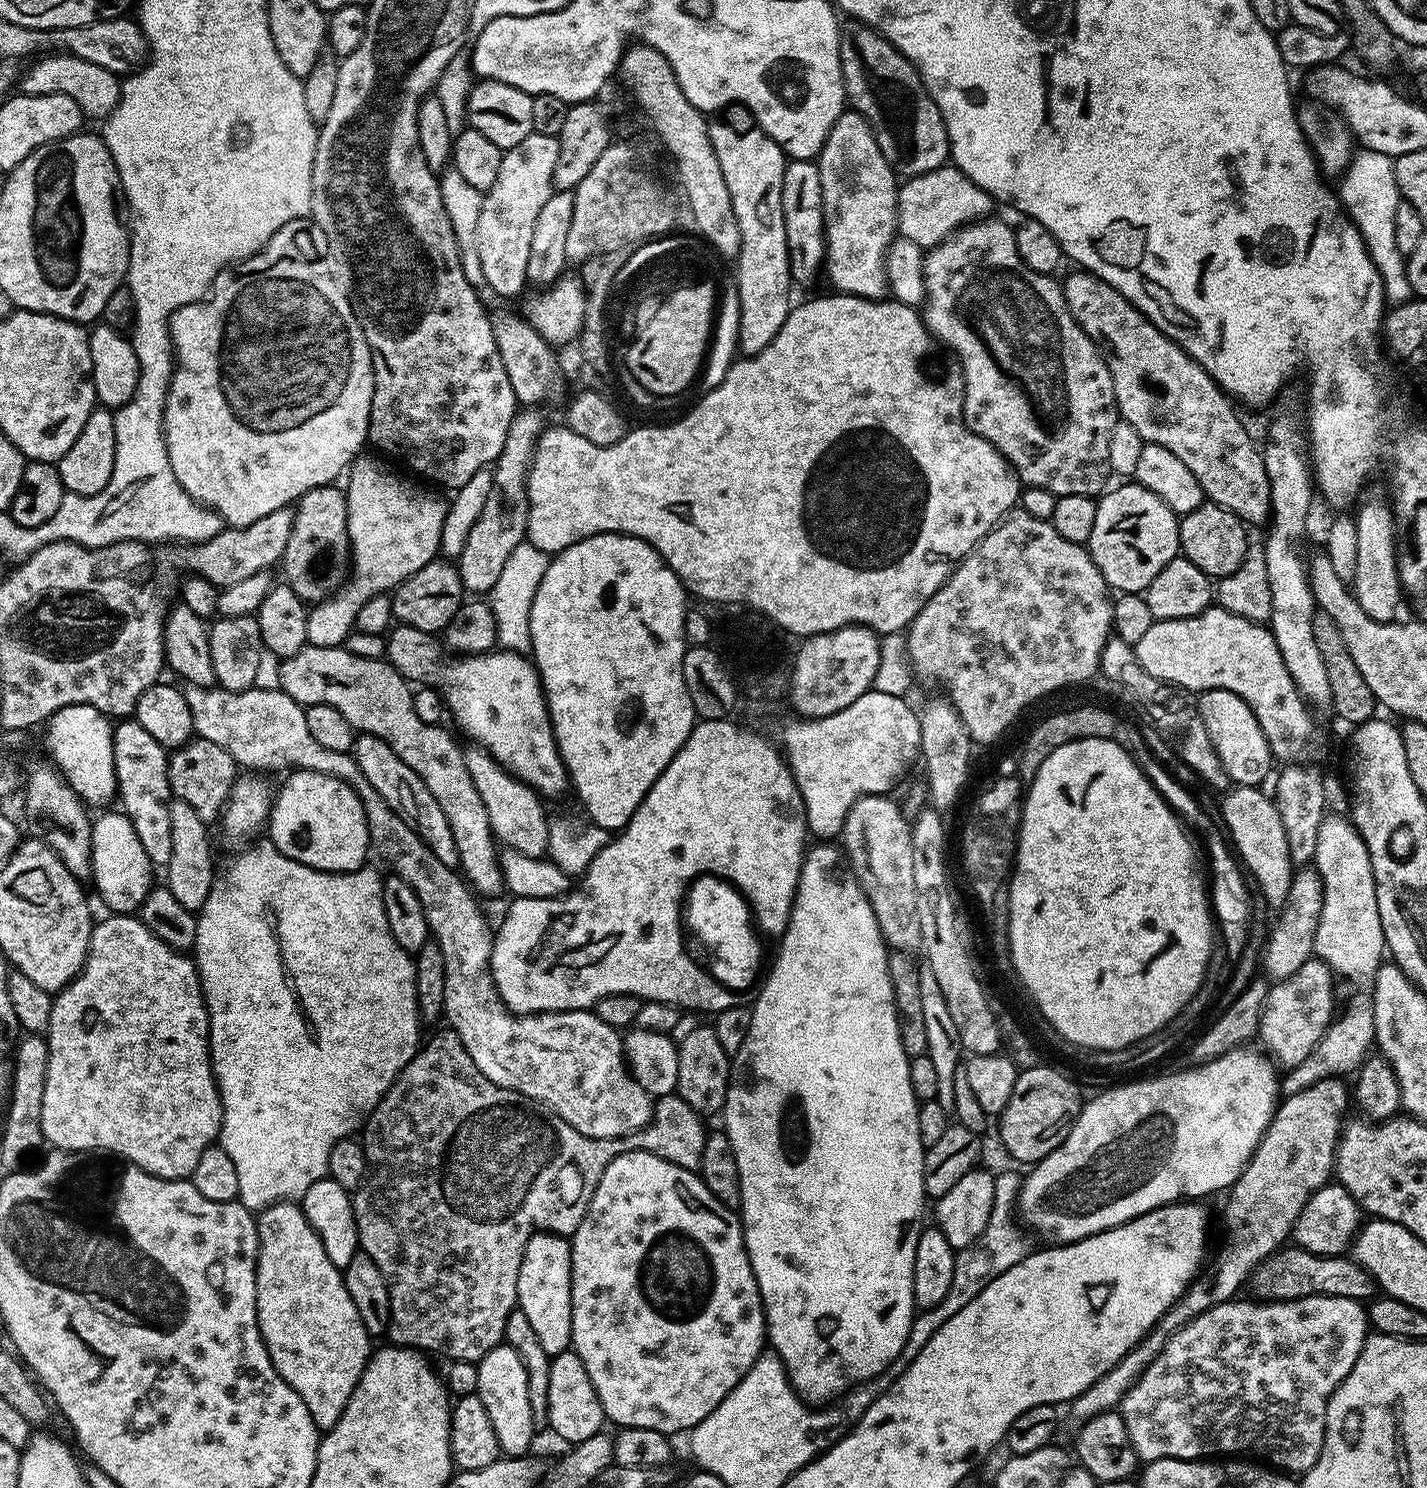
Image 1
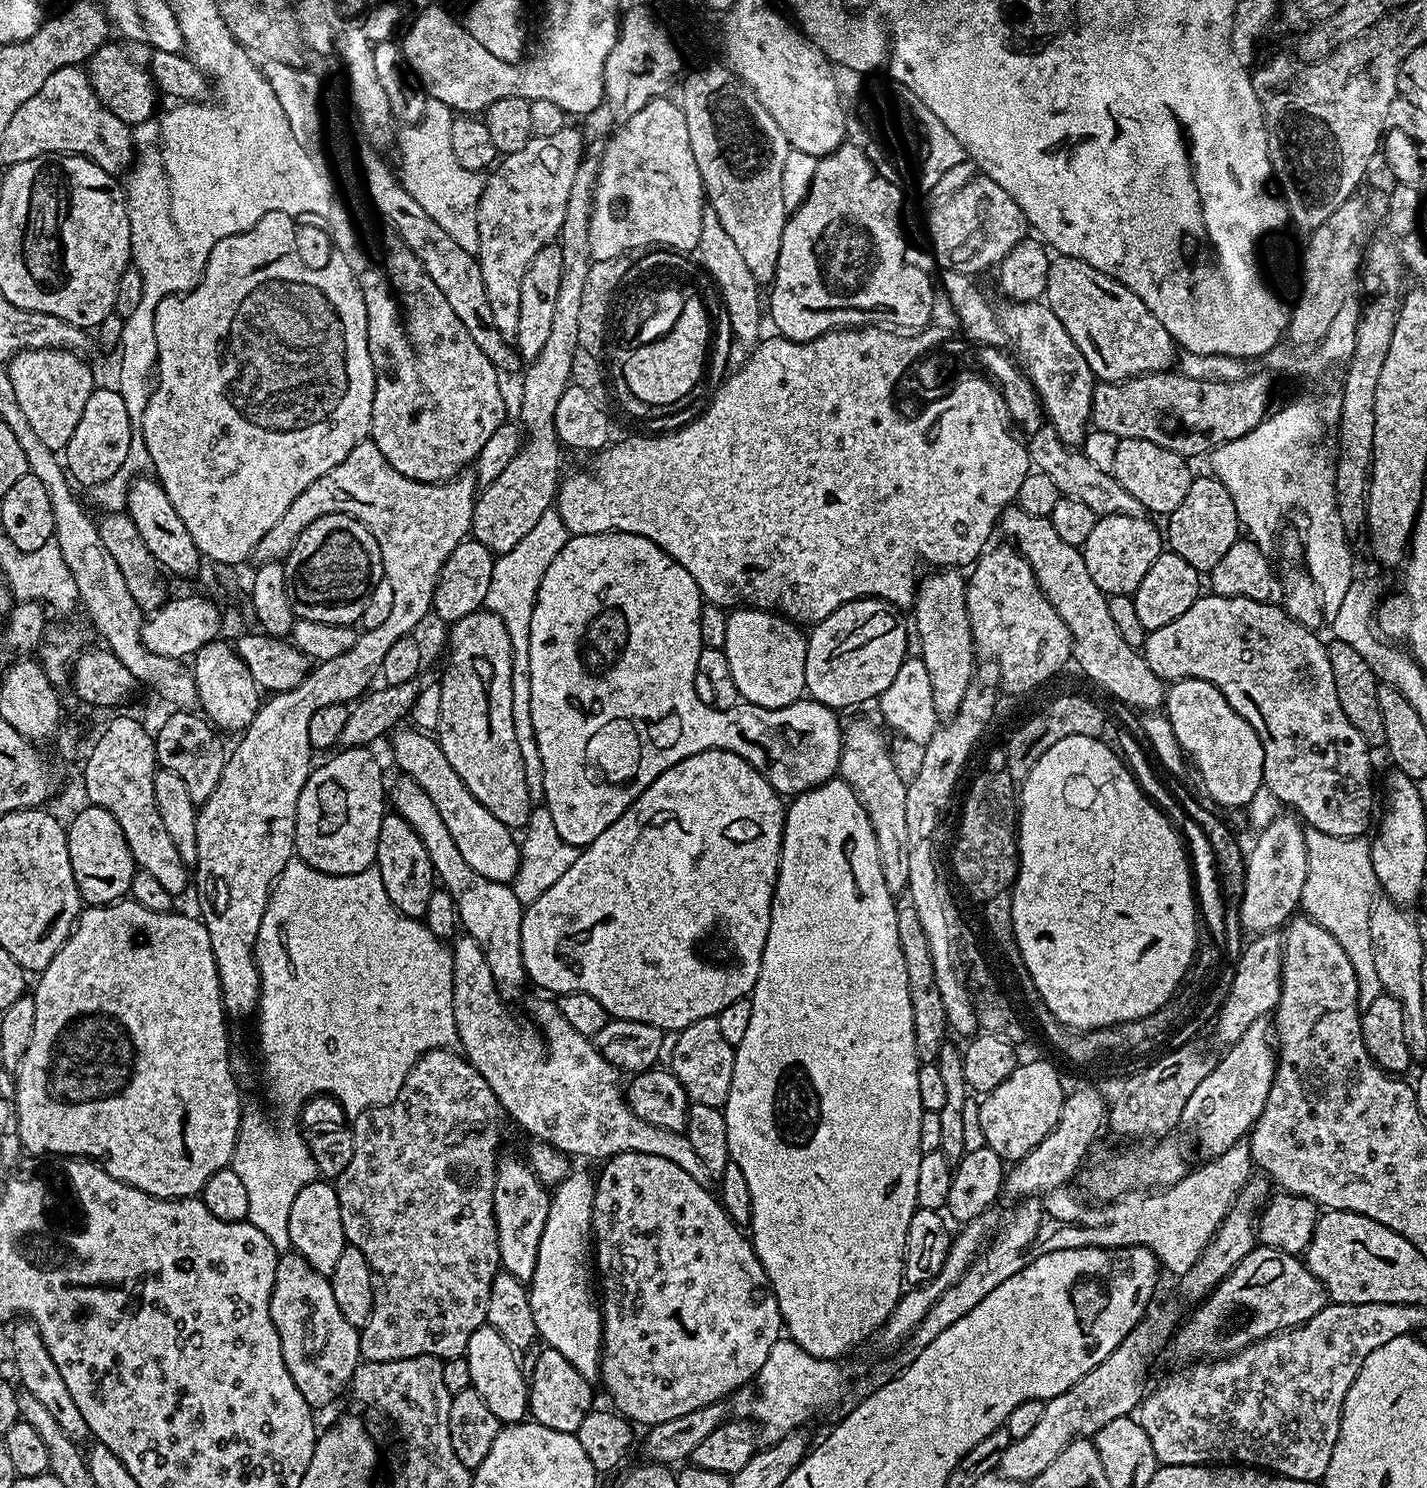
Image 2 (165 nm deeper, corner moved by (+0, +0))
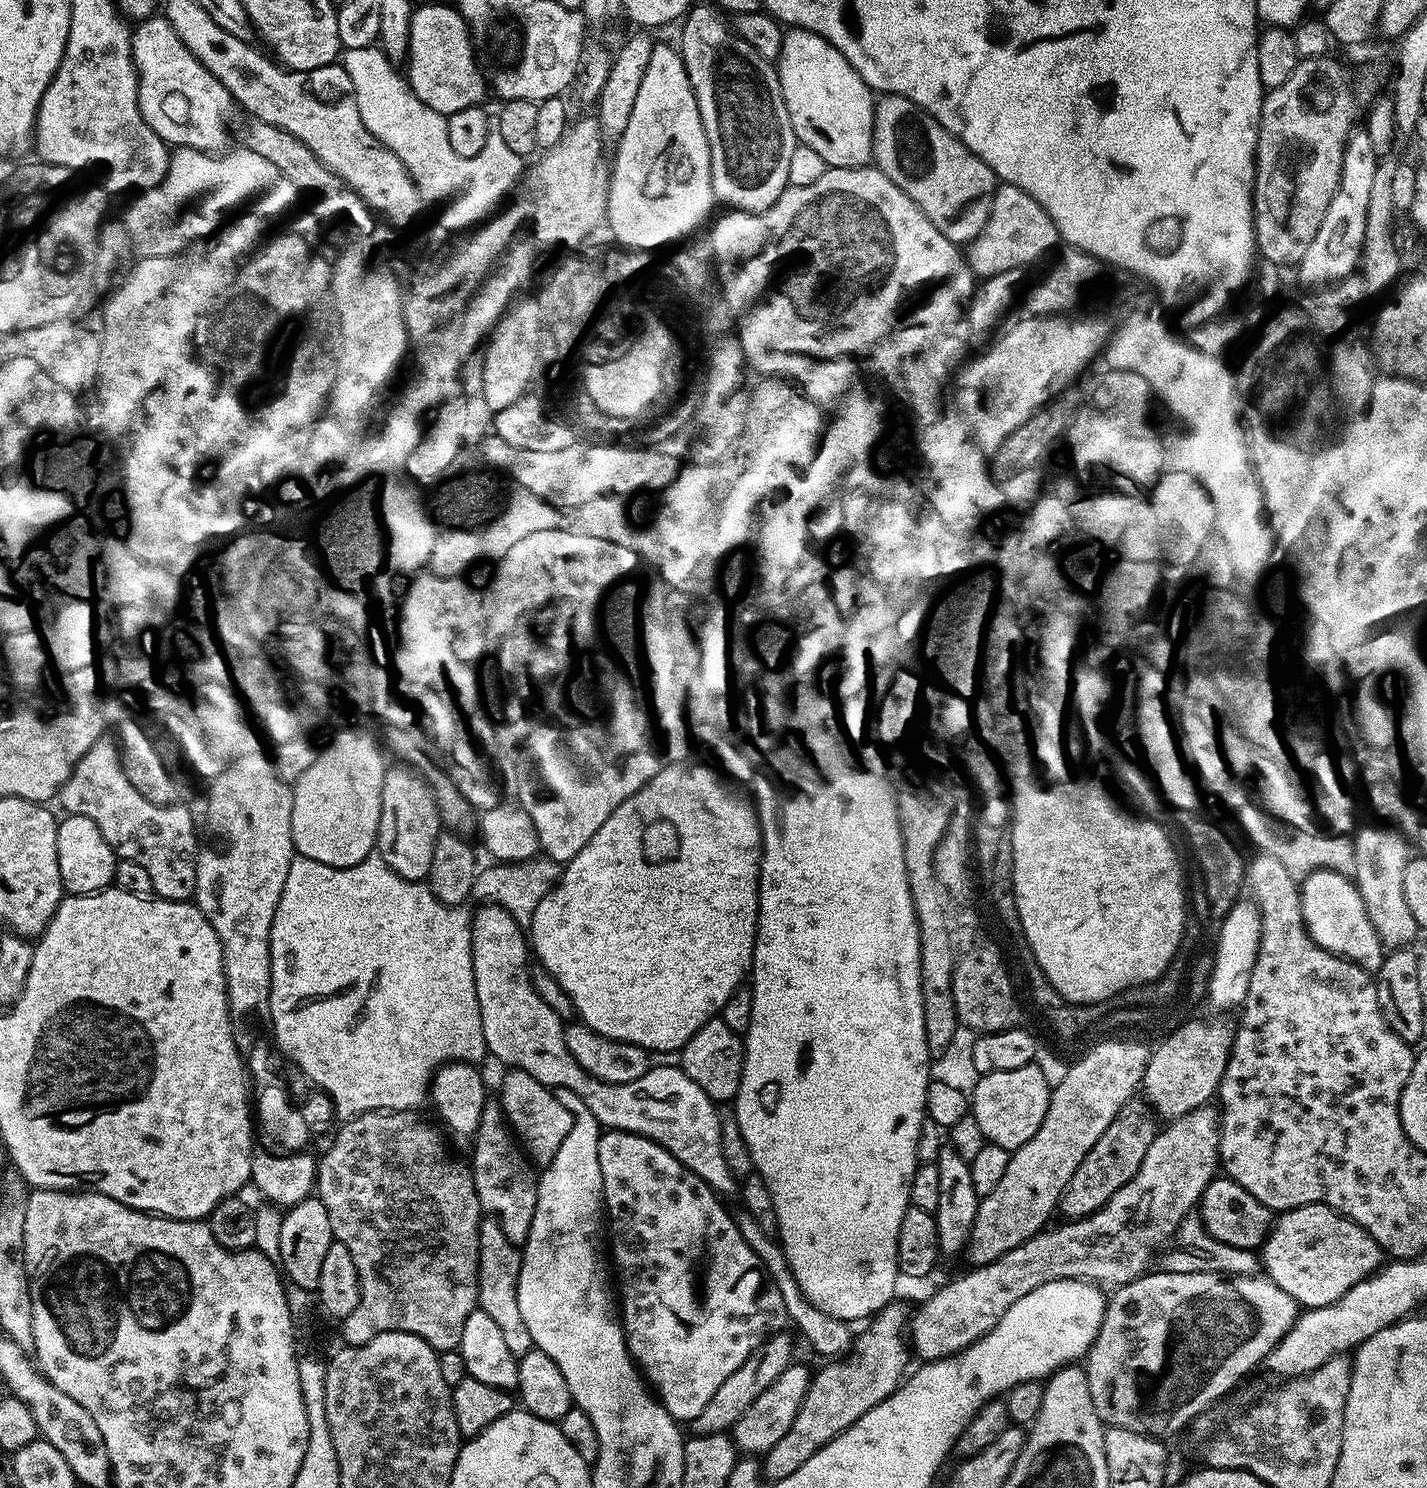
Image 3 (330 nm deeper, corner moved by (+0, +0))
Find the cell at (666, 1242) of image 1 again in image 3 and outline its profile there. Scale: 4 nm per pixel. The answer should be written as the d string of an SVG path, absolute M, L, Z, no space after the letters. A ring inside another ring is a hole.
M605 1131L598 1142L598 1161L602 1172L602 1184L604 1185L604 1207L606 1212L606 1224L610 1229L610 1260L614 1265L614 1276L618 1281L618 1304L622 1309L622 1323L624 1337L628 1343L628 1353L636 1362L643 1379L654 1389L664 1409L672 1419L677 1422L690 1422L702 1414L706 1402L714 1398L718 1386L738 1370L754 1354L754 1350L774 1332L781 1331L785 1327L786 1317L782 1306L782 1294L778 1294L778 1286L768 1277L768 1271L762 1266L758 1254L746 1246L746 1238L738 1234L738 1226L732 1221L732 1212L720 1205L721 1197L713 1192L710 1185L702 1182L674 1154L666 1151L661 1144L655 1144L650 1138L639 1136L633 1132Z

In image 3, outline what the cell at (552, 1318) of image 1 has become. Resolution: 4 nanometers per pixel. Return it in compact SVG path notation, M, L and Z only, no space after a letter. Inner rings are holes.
M485 1103L480 1125L470 1147L470 1171L481 1209L502 1226L502 1234L506 1234L512 1244L523 1245L534 1222L534 1206L538 1202L538 1172L522 1151L512 1128L506 1123L499 1103Z

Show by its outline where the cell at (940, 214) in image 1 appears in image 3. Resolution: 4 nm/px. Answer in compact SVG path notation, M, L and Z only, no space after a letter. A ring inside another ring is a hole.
M1001 183L992 196L984 228L967 245L966 259L977 277L987 278L1015 268L1024 270L1027 264L1043 261L1057 247L1059 240L1050 214L1042 210L1037 200L1030 198L1026 190L1018 190L1018 186Z

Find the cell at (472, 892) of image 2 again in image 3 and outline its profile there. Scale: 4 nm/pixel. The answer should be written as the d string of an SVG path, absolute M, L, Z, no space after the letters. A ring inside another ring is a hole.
M495 902L485 903L480 909L472 912L472 961L474 962L474 990L478 994L478 1006L482 1014L482 1034L486 1038L488 1056L491 1059L501 1060L509 1069L525 1071L530 1077L536 1078L548 1089L554 1087L566 1087L574 1090L586 1106L590 1108L594 1118L599 1122L601 1129L613 1132L633 1132L639 1136L645 1136L661 1144L682 1166L686 1166L702 1182L706 1182L717 1194L724 1192L735 1193L738 1188L738 1177L726 1166L726 1154L722 1154L722 1130L720 1129L720 1113L717 1101L712 1100L684 1073L683 1068L649 1067L642 1078L634 1078L634 1082L622 1082L611 1084L602 1082L598 1078L588 1075L582 1066L570 1054L564 1037L565 1021L561 1020L546 1002L534 990L532 974L530 971L530 940L525 929L505 908L501 908Z

